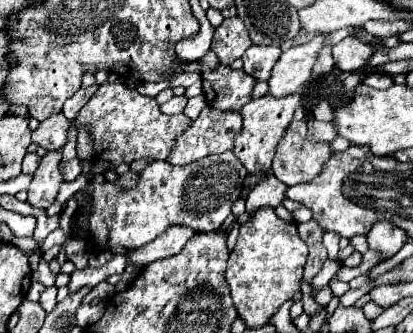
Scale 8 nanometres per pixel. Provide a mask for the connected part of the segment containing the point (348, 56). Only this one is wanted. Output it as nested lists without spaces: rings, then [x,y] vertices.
[[[345,37],[341,43],[333,45],[333,59],[335,59],[337,67],[343,71],[361,69],[369,57],[371,57],[371,49],[363,43],[359,43],[359,39]]]

